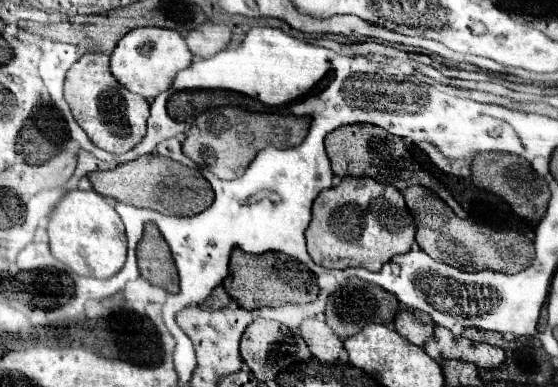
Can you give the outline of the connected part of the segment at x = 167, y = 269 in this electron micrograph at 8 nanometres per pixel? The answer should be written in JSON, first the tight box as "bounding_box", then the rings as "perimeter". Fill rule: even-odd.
{"bounding_box":[136,223,178,293],"perimeter":[[[148,223],[144,229],[144,237],[136,247],[138,267],[146,281],[166,289],[168,293],[178,293],[178,271],[172,261],[172,253],[162,233],[154,223]]]}

